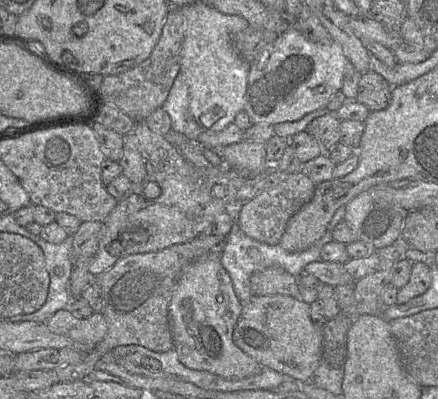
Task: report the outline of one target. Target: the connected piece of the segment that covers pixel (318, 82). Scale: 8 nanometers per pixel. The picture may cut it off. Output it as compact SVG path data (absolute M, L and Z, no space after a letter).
M295 27L281 33L249 64L244 110L252 124L266 125L297 121L310 112L326 108L332 95L341 90L344 77L355 70L338 42L312 42Z

